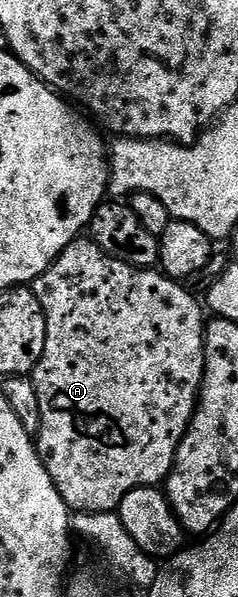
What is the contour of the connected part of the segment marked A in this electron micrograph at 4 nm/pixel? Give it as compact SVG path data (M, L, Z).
M88 238L71 241L61 251L57 261L38 280L34 280L31 287L43 306L47 322L47 342L43 346L43 358L39 358L37 367L31 373L35 394L39 394L41 414L41 434L35 440L37 452L47 474L51 474L51 482L55 482L63 502L70 510L74 513L116 513L123 498L131 490L164 485L173 470L175 454L179 450L181 439L189 431L189 424L193 421L193 413L197 407L197 398L201 395L201 383L205 377L207 316L203 311L202 301L192 294L184 283L173 280L160 270L127 266L127 262L119 262L119 258L103 254L103 250L99 250L99 246L95 246L95 242Z

